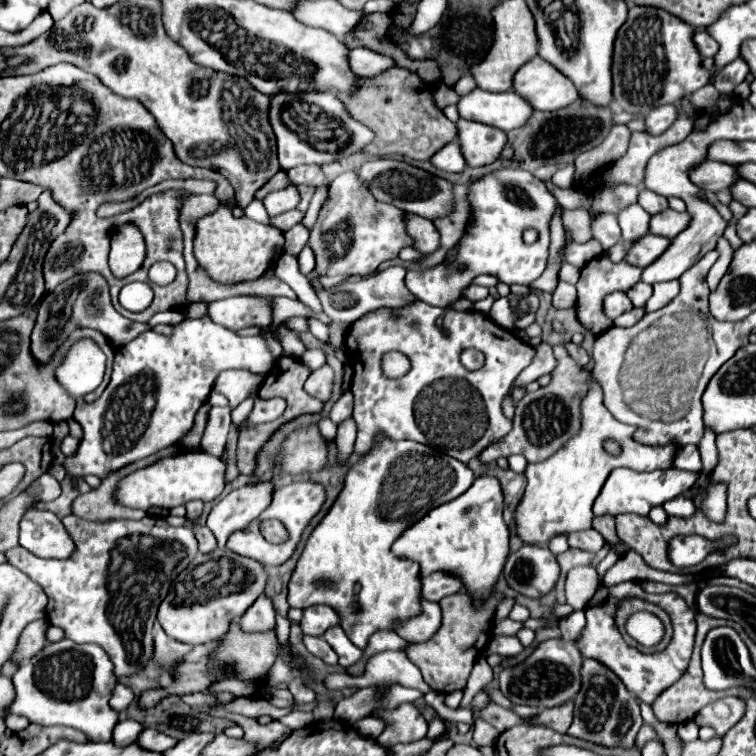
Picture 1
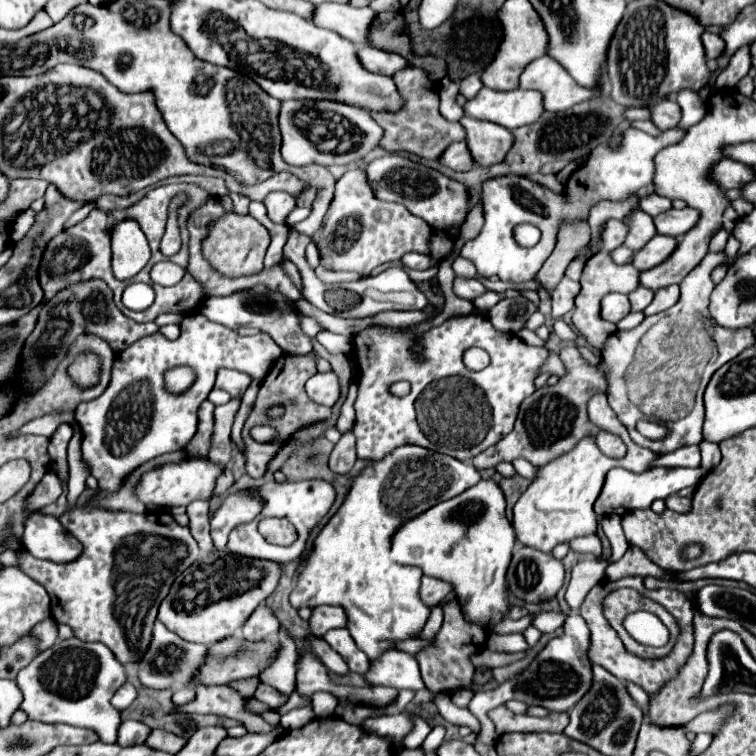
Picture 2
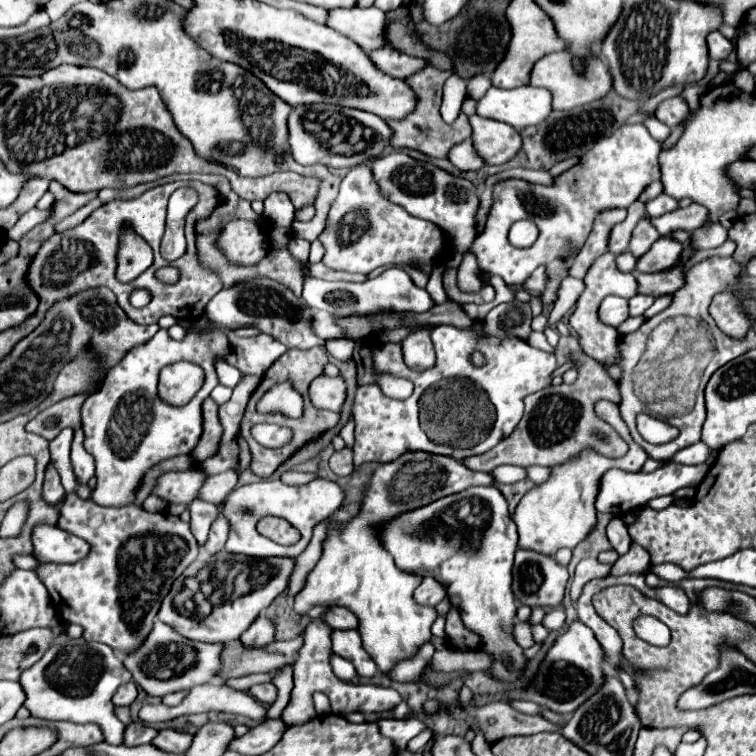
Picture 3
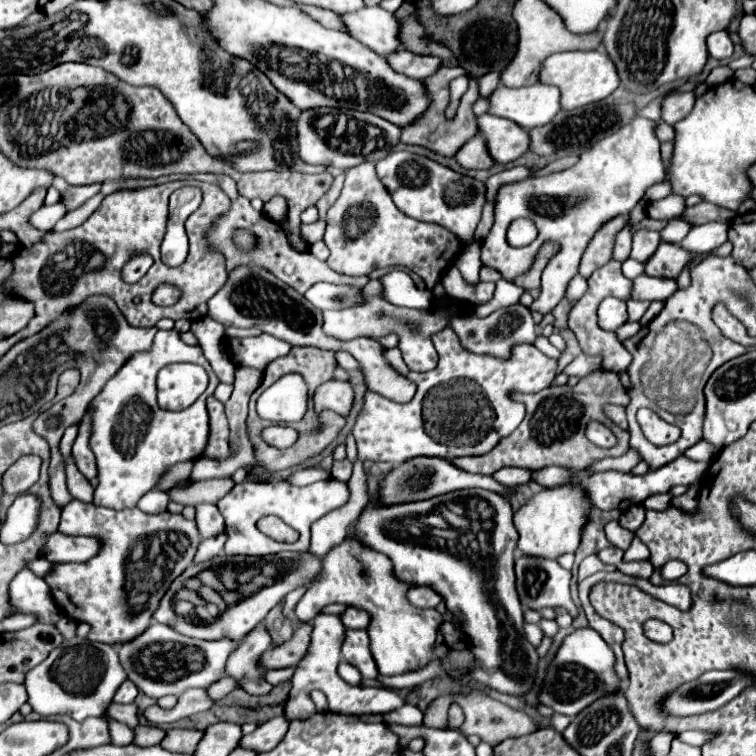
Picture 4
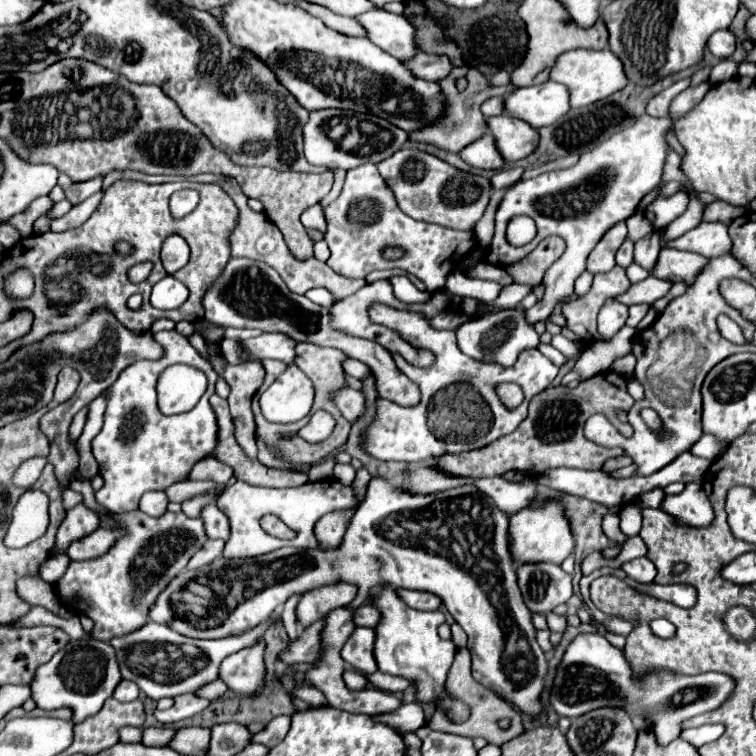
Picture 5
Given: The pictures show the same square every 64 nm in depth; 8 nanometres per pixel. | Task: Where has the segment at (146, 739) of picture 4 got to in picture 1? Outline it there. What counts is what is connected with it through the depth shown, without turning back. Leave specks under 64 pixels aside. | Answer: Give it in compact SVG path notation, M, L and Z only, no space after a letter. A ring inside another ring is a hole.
M124 720L124 722L118 722L114 732L112 732L112 742L116 746L128 746L136 740L138 732L142 732L142 724L136 722L136 720Z

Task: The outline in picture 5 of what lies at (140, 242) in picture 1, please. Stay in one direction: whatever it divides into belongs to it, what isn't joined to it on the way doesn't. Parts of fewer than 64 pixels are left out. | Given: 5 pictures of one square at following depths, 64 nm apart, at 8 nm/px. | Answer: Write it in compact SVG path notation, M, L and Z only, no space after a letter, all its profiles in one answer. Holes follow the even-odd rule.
M140 262L140 264L134 264L130 270L128 270L128 280L130 282L142 282L152 270L152 262Z

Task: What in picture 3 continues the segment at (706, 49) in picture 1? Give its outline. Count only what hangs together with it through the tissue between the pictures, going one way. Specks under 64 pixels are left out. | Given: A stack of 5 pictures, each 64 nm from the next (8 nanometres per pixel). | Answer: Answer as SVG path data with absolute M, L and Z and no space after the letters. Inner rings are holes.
M716 30L708 34L706 42L708 42L708 54L710 54L712 60L724 60L724 58L730 54L730 50L732 50L730 40L724 38L724 36L722 36L720 32L716 32Z

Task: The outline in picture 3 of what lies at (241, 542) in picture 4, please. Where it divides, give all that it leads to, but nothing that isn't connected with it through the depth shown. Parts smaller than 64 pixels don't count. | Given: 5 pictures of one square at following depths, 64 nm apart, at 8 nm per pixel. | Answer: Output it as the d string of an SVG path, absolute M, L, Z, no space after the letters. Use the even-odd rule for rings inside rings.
M316 478L304 486L288 486L280 480L262 480L256 484L240 486L226 498L228 502L224 504L224 514L230 520L230 538L226 542L226 550L232 554L248 554L248 556L256 556L256 558L270 558L270 556L298 558L306 550L306 546L312 538L314 526L320 524L322 520L326 520L332 512L336 512L342 498L344 498L342 488L336 482L330 482L324 478ZM264 516L282 516L292 526L296 526L302 534L298 544L280 546L280 544L274 544L272 540L264 538L262 534L258 534L256 522Z

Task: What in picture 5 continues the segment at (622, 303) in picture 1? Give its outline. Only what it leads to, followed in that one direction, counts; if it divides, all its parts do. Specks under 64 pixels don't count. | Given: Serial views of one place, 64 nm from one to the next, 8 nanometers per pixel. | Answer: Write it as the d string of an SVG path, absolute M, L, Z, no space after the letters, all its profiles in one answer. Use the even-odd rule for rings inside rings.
M608 298L598 312L598 332L604 338L612 338L626 324L626 318L628 306L618 302L616 298Z

